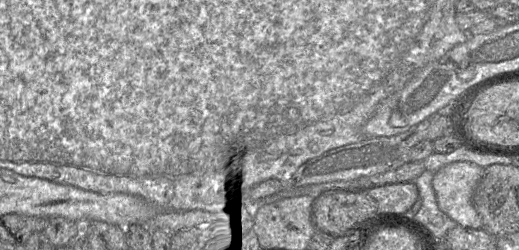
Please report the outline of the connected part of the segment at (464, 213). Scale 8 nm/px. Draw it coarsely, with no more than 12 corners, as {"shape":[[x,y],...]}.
{"shape":[[447,164],[434,173],[438,207],[459,226],[481,228],[473,195],[483,170]]}

